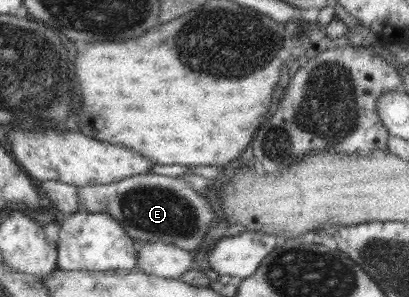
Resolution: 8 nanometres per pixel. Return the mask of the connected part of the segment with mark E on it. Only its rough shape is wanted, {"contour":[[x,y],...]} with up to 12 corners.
{"contour":[[132,174],[78,186],[139,242],[189,252],[215,218],[185,181]]}

